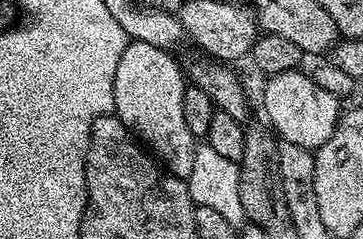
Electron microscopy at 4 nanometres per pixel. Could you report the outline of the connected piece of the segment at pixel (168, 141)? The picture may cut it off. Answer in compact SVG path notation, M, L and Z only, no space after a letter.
M123 61L119 65L119 69L115 73L115 101L117 106L115 108L115 114L117 118L123 121L123 125L139 136L140 142L147 145L150 152L155 153L155 159L158 164L164 170L168 171L170 175L175 175L178 177L188 176L190 170L195 165L195 153L197 152L195 146L195 140L192 135L189 134L189 130L183 126L181 121L181 92L183 90L183 67L179 62L177 63L129 63L129 61Z

